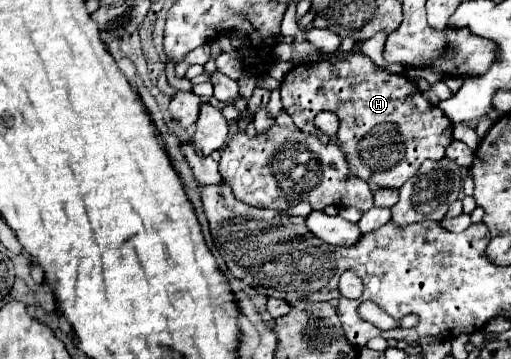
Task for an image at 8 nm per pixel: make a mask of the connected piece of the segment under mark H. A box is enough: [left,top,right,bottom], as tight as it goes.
[281,53,453,189]

